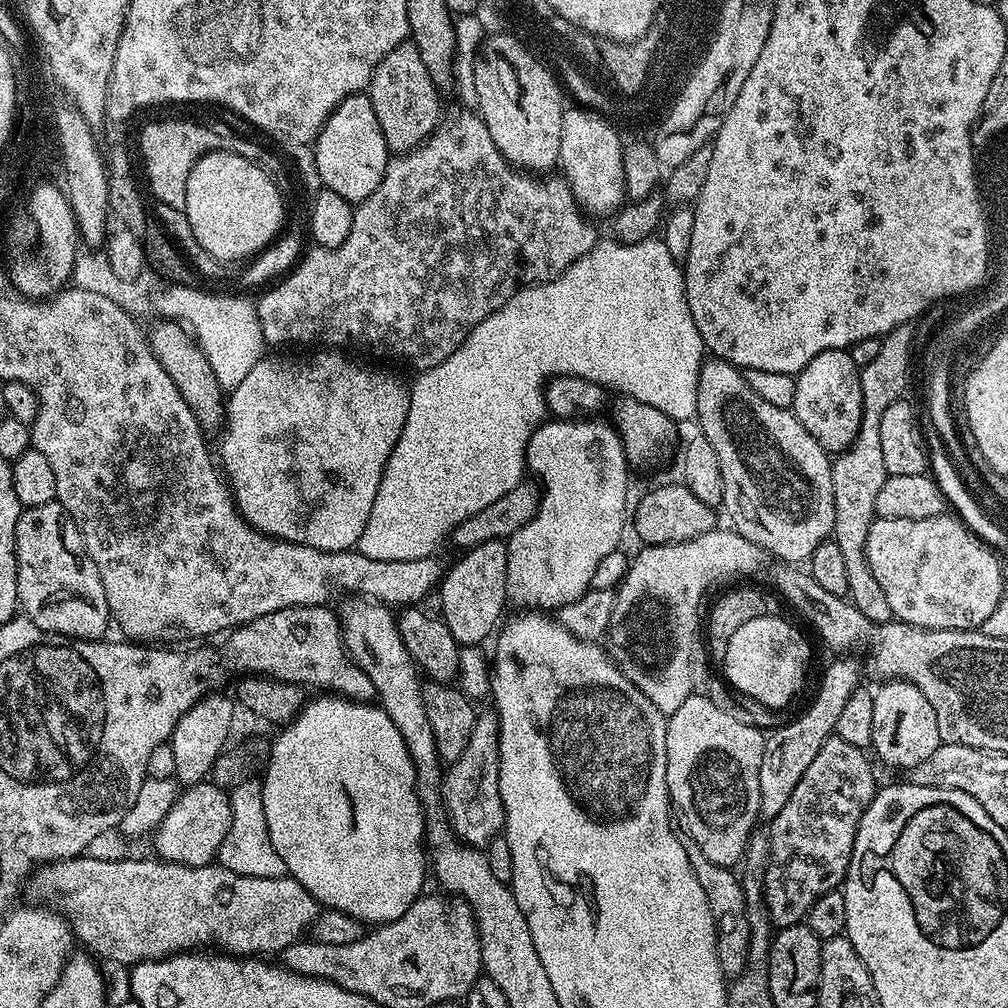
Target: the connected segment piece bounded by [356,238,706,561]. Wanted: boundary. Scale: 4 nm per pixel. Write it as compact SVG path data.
M615 238L607 239L597 239L596 245L586 254L582 254L582 258L575 260L561 276L547 280L544 284L521 288L498 311L478 322L478 326L470 330L464 344L458 346L458 350L454 350L454 354L450 354L446 362L423 369L417 375L419 377L409 391L411 400L406 425L383 468L374 507L356 547L358 552L378 561L416 561L418 558L428 557L437 551L436 548L442 540L447 541L451 537L458 522L466 522L470 514L478 514L478 510L486 510L487 506L502 498L503 494L510 494L510 490L525 479L528 440L532 431L545 423L544 390L553 376L581 376L605 389L613 388L620 396L633 396L638 398L638 402L646 402L646 406L654 406L654 410L662 410L674 422L696 420L698 374L706 356L706 349L698 334L698 326L694 326L694 318L690 318L681 265L672 257L670 250L666 250L663 239L649 238L633 244L622 244Z

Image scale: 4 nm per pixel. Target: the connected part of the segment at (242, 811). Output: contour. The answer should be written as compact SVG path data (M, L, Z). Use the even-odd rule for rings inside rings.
M246 778L228 792L231 803L231 826L226 838L219 841L216 848L217 863L236 874L246 877L272 878L287 873L285 863L274 849L266 826L265 807L262 803L262 783L259 779Z

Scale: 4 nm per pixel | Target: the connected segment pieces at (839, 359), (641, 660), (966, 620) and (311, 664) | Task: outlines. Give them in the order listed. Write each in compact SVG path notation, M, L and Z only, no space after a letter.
M835 348L820 352L796 376L794 402L791 412L814 434L814 442L822 445L825 452L839 454L851 448L860 434L862 416L862 390L860 374L852 360L851 351Z
M717 526L712 531L702 534L698 538L690 538L684 542L674 542L673 544L649 544L641 547L640 553L635 557L631 557L628 572L624 575L624 581L615 589L616 601L614 602L614 610L610 614L610 626L606 633L606 651L619 668L624 671L626 678L630 678L630 682L634 682L634 686L638 686L638 690L642 690L642 694L646 694L646 698L650 698L650 702L654 702L654 706L658 706L658 710L662 710L666 714L670 714L674 710L678 710L678 706L682 706L682 702L686 702L686 698L693 695L690 686L689 675L689 653L690 646L698 638L696 627L702 624L702 608L700 612L700 599L704 596L704 591L715 582L719 576L732 576L735 572L756 572L760 568L760 563L766 560L766 553L760 549L754 542L750 542L746 538L742 538L734 530L726 529L723 526Z
M952 514L917 520L873 520L870 532L866 534L866 558L874 578L878 578L882 591L890 601L893 617L915 628L979 629L1006 592L1006 583L1000 573L1000 557L963 520Z
M295 604L292 608L274 610L274 614L262 614L249 624L241 624L231 633L233 670L236 674L267 676L284 684L320 688L316 690L327 690L349 700L375 701L374 682L352 663L337 613L330 609L319 604Z

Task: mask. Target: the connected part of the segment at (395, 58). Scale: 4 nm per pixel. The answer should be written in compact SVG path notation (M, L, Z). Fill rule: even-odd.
M414 43L399 44L384 55L374 70L366 95L372 100L374 114L378 114L378 126L382 126L389 153L403 154L417 148L441 123L441 93L432 81L430 70L426 70L426 62L422 62L422 54L418 54L418 46Z

